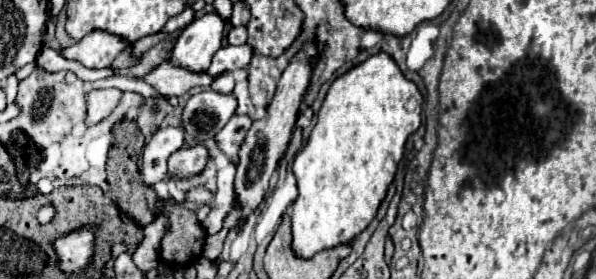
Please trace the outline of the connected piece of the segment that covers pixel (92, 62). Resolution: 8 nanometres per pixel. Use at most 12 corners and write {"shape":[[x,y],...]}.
{"shape":[[92,31],[62,49],[88,69],[110,67],[126,41]]}

